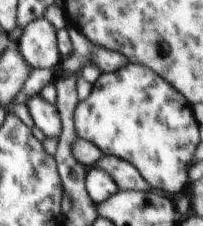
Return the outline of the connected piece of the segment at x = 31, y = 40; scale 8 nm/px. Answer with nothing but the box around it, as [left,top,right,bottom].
[17,17,63,69]

